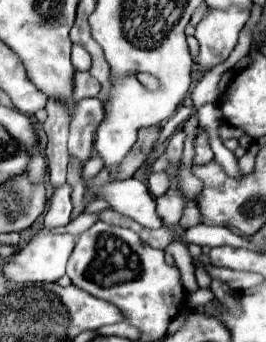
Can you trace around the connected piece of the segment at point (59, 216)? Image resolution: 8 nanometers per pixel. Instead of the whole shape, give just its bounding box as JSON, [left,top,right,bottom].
[44,184,72,228]

